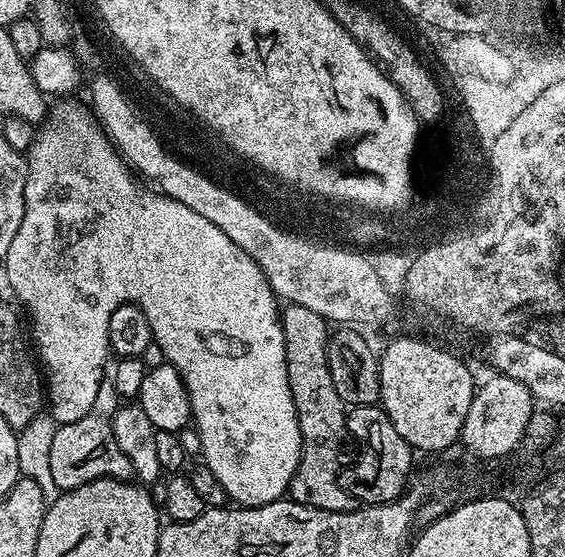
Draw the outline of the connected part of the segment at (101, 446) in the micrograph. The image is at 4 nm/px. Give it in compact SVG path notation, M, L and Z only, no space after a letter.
M105 381L100 384L98 397L94 397L94 405L90 405L90 413L86 413L86 417L78 417L78 421L57 426L50 448L50 470L54 485L58 485L61 492L72 491L78 485L86 485L95 479L133 478L131 463L118 447L112 428L117 408L118 394L115 385L112 381Z

